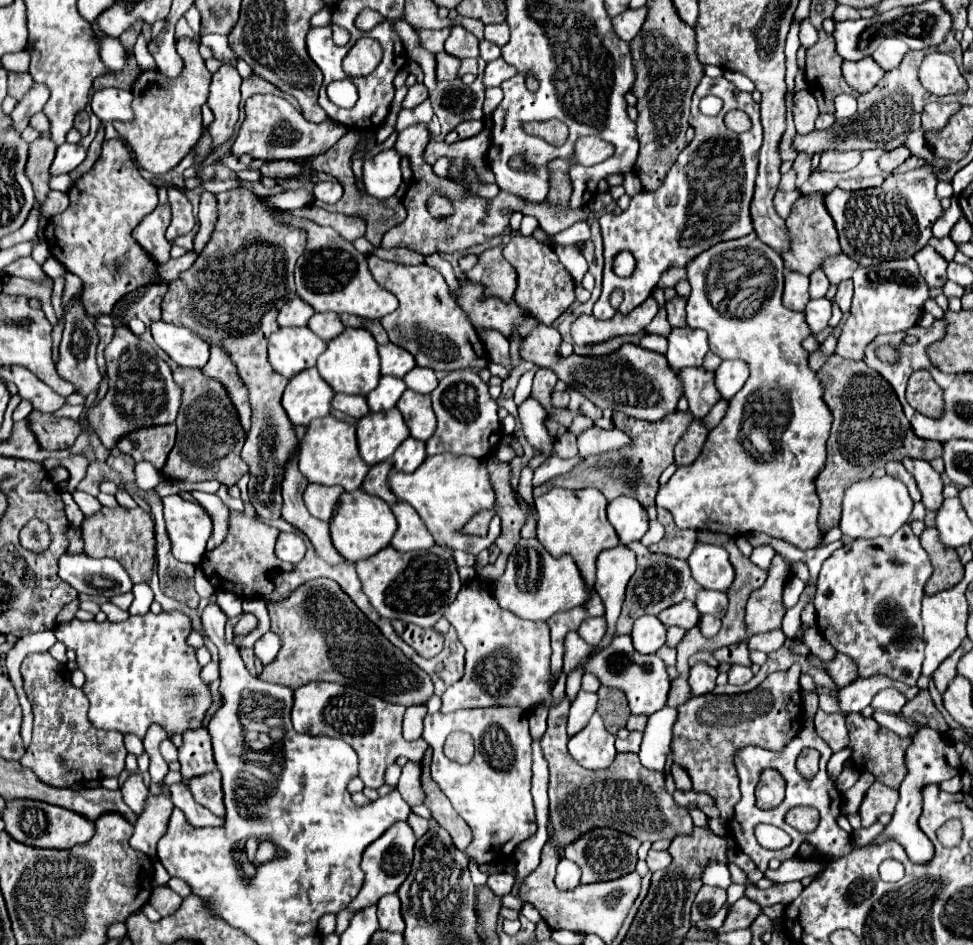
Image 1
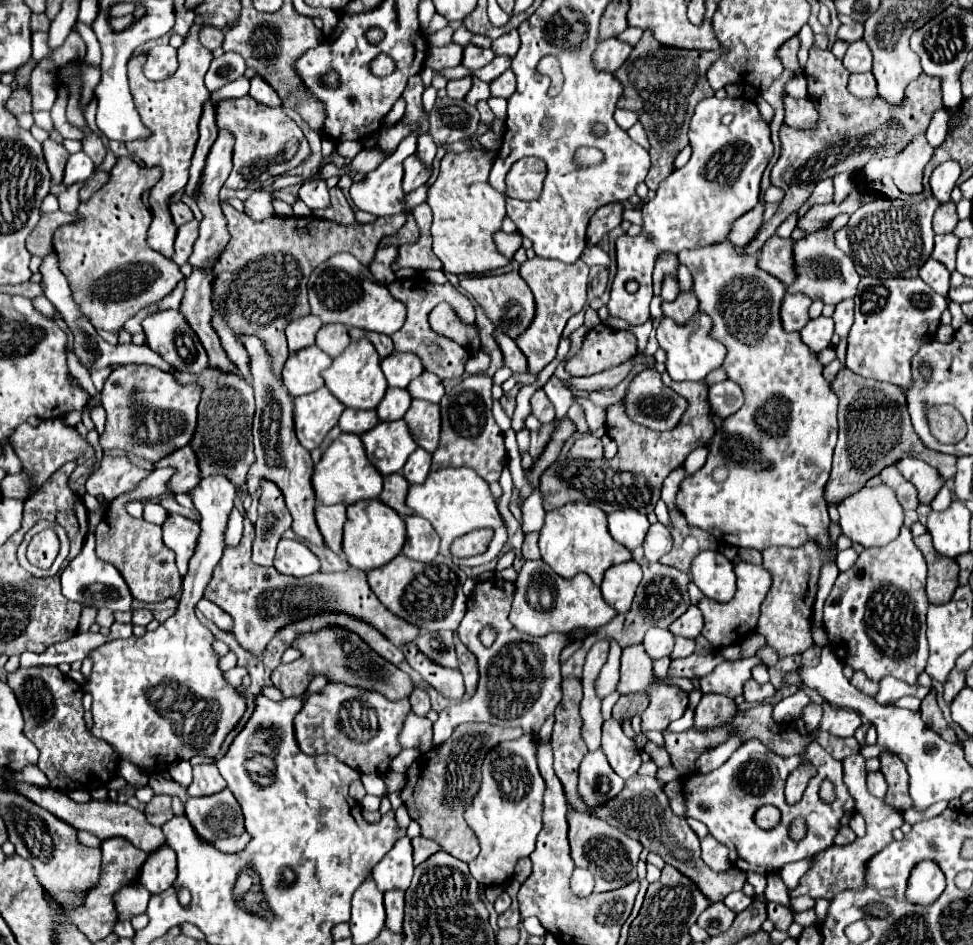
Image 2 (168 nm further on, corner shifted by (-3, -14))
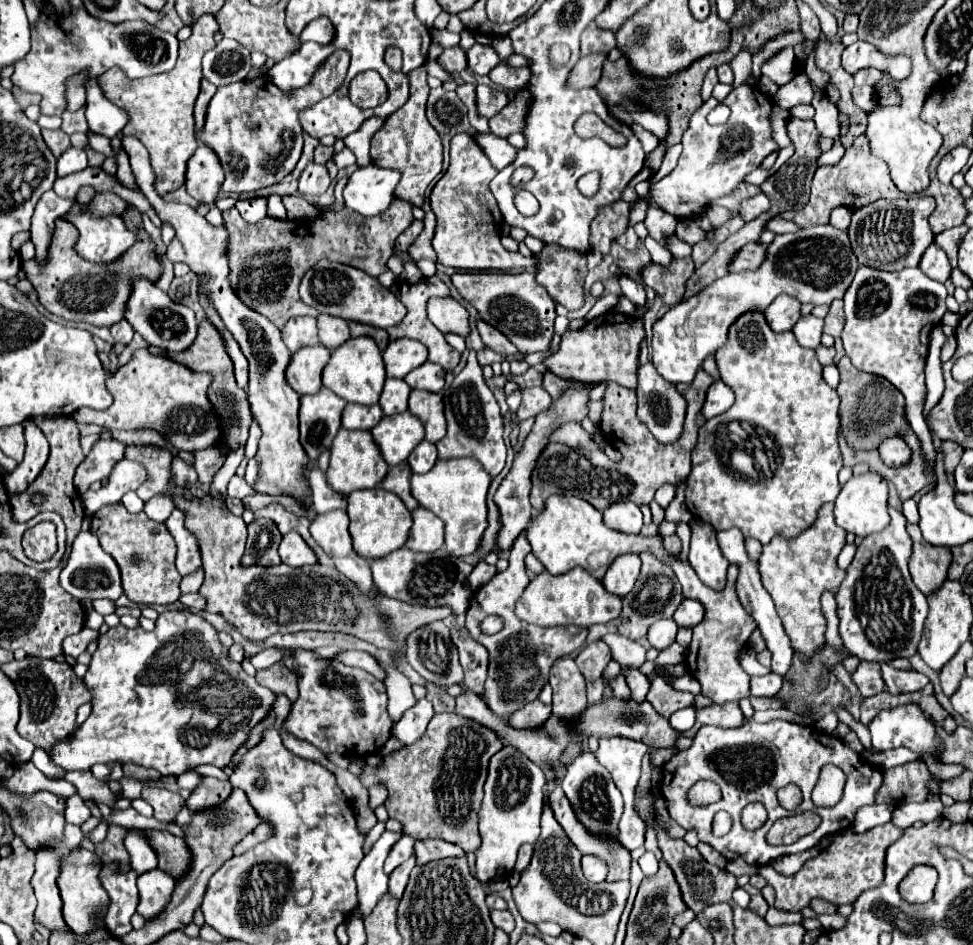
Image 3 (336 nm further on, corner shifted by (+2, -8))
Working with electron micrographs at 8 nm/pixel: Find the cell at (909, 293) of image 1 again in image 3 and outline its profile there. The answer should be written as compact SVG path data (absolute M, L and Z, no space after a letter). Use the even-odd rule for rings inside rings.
M868 266L858 268L854 282L844 296L846 324L842 330L842 344L846 356L858 370L886 378L904 394L906 418L920 438L928 462L936 462L936 450L922 418L922 400L926 398L924 364L930 330L940 324L946 312L946 296L948 292L944 284L928 278L920 268L882 272Z

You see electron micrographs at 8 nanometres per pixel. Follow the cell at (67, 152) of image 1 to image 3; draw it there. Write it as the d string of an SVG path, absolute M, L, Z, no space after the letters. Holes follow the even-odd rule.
M70 146L60 158L58 158L58 176L68 176L74 172L80 172L86 168L86 152Z

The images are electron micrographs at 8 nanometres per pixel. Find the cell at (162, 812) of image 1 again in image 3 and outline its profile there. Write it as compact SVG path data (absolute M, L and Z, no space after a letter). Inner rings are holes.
M150 870L138 876L138 890L140 890L140 904L138 914L144 920L152 920L160 912L164 912L170 896L174 892L174 878L162 870Z

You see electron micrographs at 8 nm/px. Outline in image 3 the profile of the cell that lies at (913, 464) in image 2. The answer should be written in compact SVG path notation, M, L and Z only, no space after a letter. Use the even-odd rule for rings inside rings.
M890 436L890 438L882 440L882 444L878 446L878 452L886 466L904 466L912 454L900 436Z

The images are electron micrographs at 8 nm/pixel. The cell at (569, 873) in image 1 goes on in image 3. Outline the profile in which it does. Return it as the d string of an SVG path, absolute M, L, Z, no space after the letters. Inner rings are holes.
M590 854L582 856L582 870L590 882L604 882L608 874L604 860L598 860L598 856L590 856Z

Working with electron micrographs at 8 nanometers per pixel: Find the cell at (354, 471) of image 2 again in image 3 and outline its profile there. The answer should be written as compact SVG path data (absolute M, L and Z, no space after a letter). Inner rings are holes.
M340 428L340 432L332 444L330 468L326 472L330 486L336 492L348 496L354 490L376 488L384 480L386 474L388 474L388 464L382 460L382 454L378 452L378 444L374 444L374 438L370 436L370 432Z

